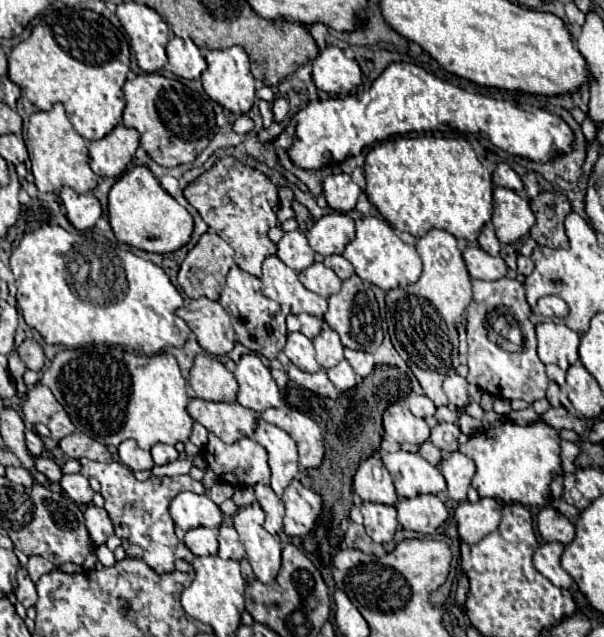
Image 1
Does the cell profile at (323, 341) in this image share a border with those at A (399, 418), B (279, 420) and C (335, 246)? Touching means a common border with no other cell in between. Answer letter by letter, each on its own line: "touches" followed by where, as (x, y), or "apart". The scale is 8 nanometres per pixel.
A: apart
B: apart
C: apart

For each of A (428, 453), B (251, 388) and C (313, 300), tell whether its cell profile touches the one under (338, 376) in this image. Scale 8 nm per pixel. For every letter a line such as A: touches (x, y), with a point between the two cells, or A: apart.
A: apart
B: apart
C: apart

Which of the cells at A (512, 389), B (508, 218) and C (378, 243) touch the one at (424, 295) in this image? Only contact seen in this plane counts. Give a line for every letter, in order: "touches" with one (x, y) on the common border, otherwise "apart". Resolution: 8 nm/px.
A: touches (470, 300)
B: apart
C: touches (419, 275)

